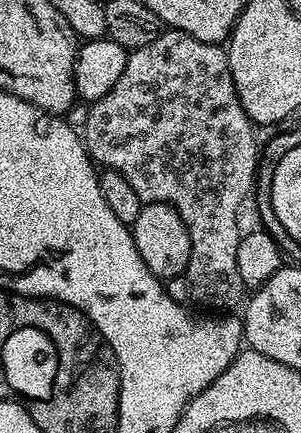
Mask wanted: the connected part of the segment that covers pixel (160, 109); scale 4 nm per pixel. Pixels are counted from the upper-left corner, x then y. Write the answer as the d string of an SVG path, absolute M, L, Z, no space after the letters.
M167 28L156 39L152 39L152 43L148 43L148 47L135 49L127 56L124 75L120 75L120 79L116 79L116 87L112 87L112 91L108 91L108 95L104 95L99 101L93 102L87 109L90 110L86 113L84 140L86 151L90 154L90 160L101 166L103 170L119 173L124 179L128 179L128 187L132 187L132 191L136 191L136 195L140 195L143 203L163 201L177 211L180 219L184 219L184 227L188 231L188 239L192 243L192 255L188 259L188 267L184 276L188 279L188 283L192 283L193 300L195 302L199 301L202 305L207 305L210 308L207 310L210 311L237 310L234 308L238 304L239 308L244 301L244 293L242 297L244 286L240 279L240 270L236 268L236 247L239 238L236 229L236 211L239 210L240 203L246 197L251 196L252 190L255 188L260 141L254 138L255 126L236 95L236 87L232 83L232 71L226 58L225 48L222 45L213 45L212 43L204 43L200 39L192 39L192 35L188 35L179 29Z

